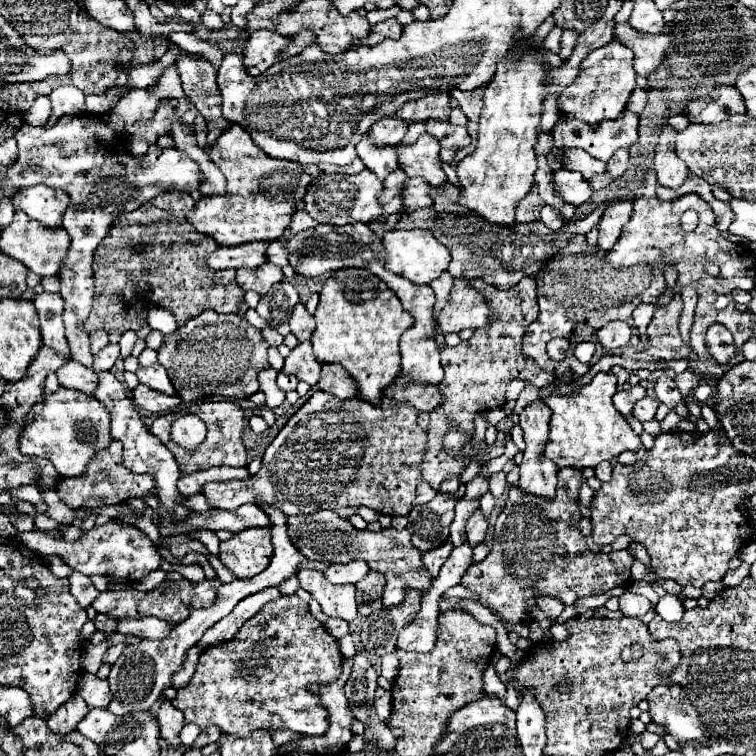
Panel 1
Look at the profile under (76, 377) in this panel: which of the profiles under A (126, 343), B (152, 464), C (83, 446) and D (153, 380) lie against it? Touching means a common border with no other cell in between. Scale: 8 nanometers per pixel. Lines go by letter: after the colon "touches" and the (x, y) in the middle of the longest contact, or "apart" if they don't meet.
A: apart
B: touches (96, 383)
C: touches (76, 389)
D: apart

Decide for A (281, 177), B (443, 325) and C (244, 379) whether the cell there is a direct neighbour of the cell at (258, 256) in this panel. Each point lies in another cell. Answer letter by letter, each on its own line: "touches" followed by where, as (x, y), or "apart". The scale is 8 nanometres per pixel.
A: touches (244, 243)
B: apart
C: apart

